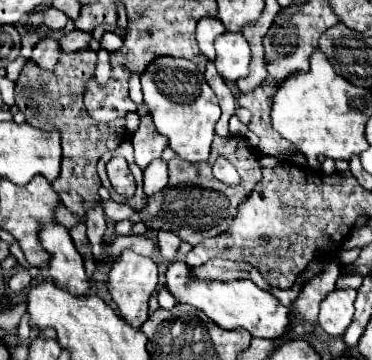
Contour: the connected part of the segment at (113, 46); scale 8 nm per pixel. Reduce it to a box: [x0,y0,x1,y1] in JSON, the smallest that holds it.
[101,32,123,52]

